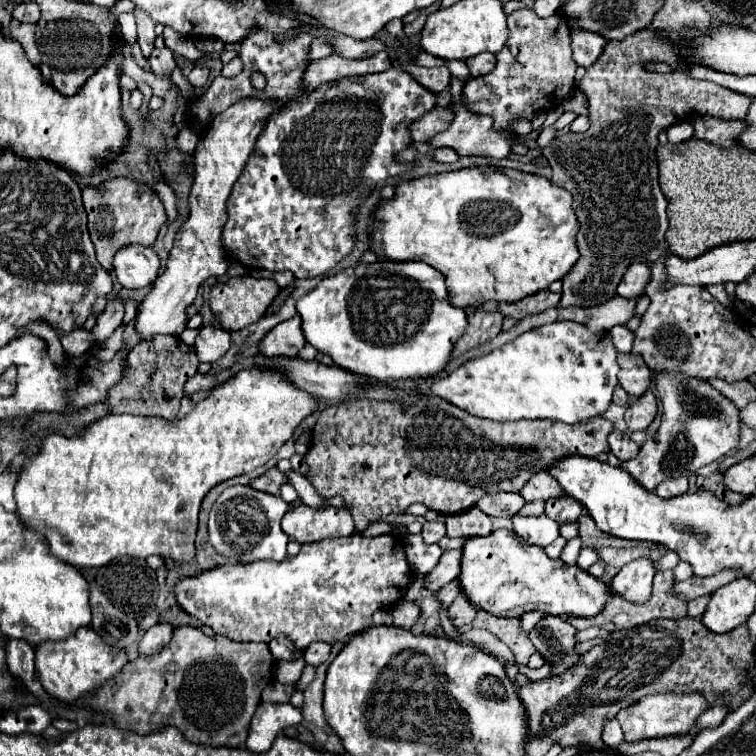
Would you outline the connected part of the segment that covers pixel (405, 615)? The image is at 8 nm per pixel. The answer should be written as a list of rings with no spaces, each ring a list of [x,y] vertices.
[[[403,599],[403,601],[395,607],[395,623],[401,625],[401,627],[411,629],[411,627],[417,623],[419,613],[421,613],[421,609],[419,609],[415,603]]]

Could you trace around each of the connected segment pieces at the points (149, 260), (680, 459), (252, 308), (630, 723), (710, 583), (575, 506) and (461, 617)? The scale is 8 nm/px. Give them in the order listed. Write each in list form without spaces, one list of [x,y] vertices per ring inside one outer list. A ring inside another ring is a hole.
[[[123,247],[115,255],[115,275],[125,289],[153,285],[159,275],[159,257],[151,247]]]
[[[655,373],[657,395],[663,403],[663,417],[659,431],[647,439],[637,457],[621,463],[643,487],[653,491],[663,479],[687,475],[699,467],[713,463],[737,447],[739,411],[707,381],[697,381],[679,373]]]
[[[231,277],[225,283],[217,283],[209,293],[209,307],[215,319],[225,331],[241,331],[243,327],[259,321],[267,311],[273,297],[279,293],[279,287],[271,279],[253,279],[253,277]]]
[[[647,695],[633,703],[631,707],[619,711],[617,719],[621,723],[621,729],[625,733],[625,741],[637,741],[637,739],[651,739],[651,737],[663,737],[663,735],[677,735],[689,731],[697,717],[707,709],[707,703],[703,703],[703,695]]]
[[[721,571],[719,575],[711,575],[707,579],[695,579],[689,577],[687,581],[675,581],[673,583],[673,593],[677,597],[681,597],[683,601],[691,601],[697,599],[701,595],[711,595],[715,589],[719,589],[721,585],[725,585],[731,579],[737,579],[739,575],[735,575],[735,571]]]
[[[565,495],[563,499],[549,499],[545,503],[545,515],[549,519],[557,521],[559,525],[577,521],[579,515],[581,515],[581,511],[583,511],[581,503],[575,503],[575,499],[571,499],[569,495]]]
[[[461,595],[455,597],[455,601],[451,603],[451,607],[447,611],[449,611],[453,627],[457,627],[457,629],[471,623],[471,619],[475,619],[475,615],[477,615],[475,607],[471,607],[471,603],[467,603],[467,599],[463,599]]]

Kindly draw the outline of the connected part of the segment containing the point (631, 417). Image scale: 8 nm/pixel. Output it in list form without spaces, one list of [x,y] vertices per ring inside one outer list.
[[[647,391],[635,403],[629,405],[625,413],[625,423],[629,431],[641,431],[651,425],[655,415],[657,415],[657,397],[653,391]]]

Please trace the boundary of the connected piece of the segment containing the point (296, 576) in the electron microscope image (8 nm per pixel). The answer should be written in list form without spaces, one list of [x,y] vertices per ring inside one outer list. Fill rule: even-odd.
[[[351,535],[343,539],[325,539],[319,543],[301,545],[299,555],[285,557],[283,561],[253,561],[253,563],[227,563],[191,577],[181,577],[173,595],[177,605],[191,617],[209,625],[215,633],[233,641],[263,641],[269,643],[275,635],[285,633],[297,649],[307,649],[315,641],[329,645],[343,641],[349,635],[361,633],[371,627],[371,615],[377,609],[397,603],[411,583],[411,569],[405,559],[403,541],[393,535],[377,535],[365,539]]]

